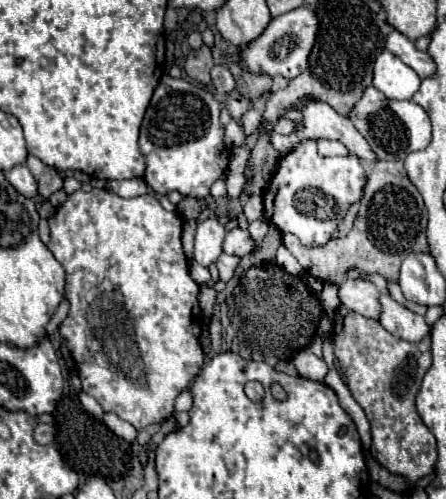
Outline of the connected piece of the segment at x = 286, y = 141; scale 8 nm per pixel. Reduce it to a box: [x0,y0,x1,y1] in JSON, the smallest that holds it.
[270,95,376,161]

